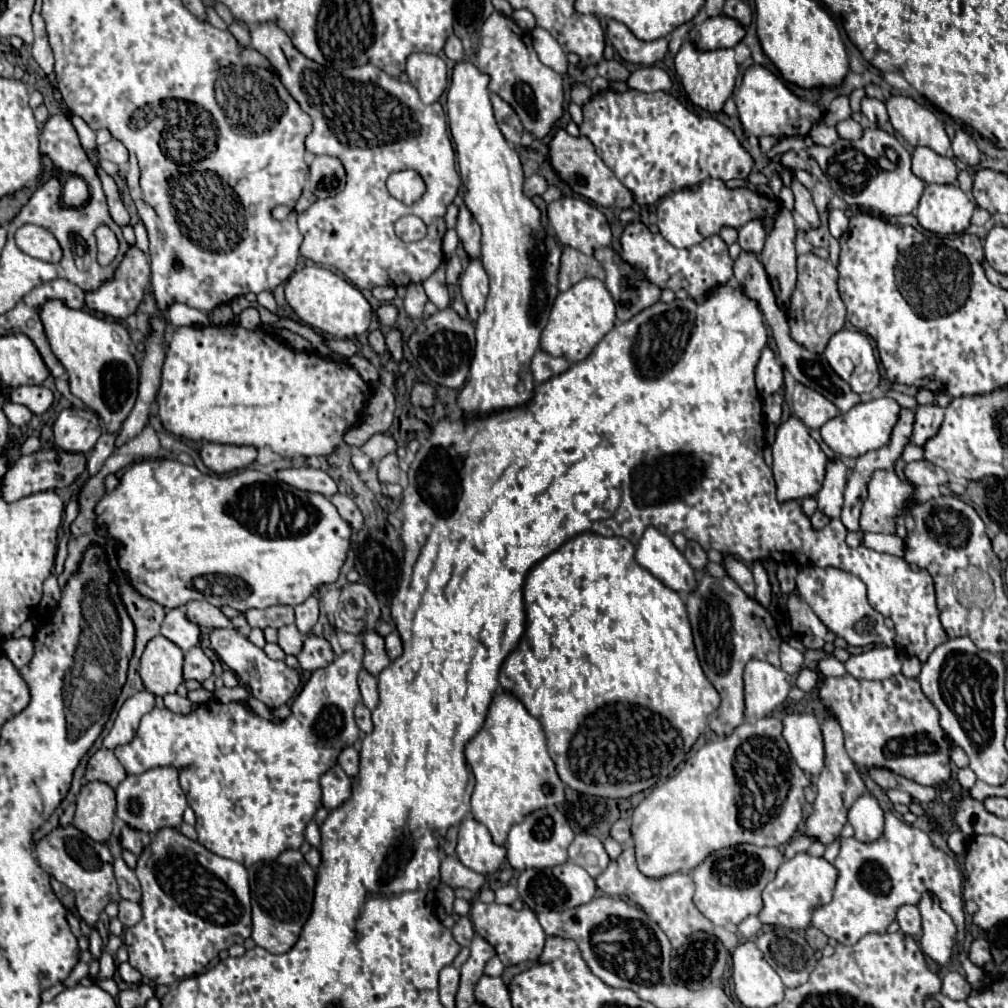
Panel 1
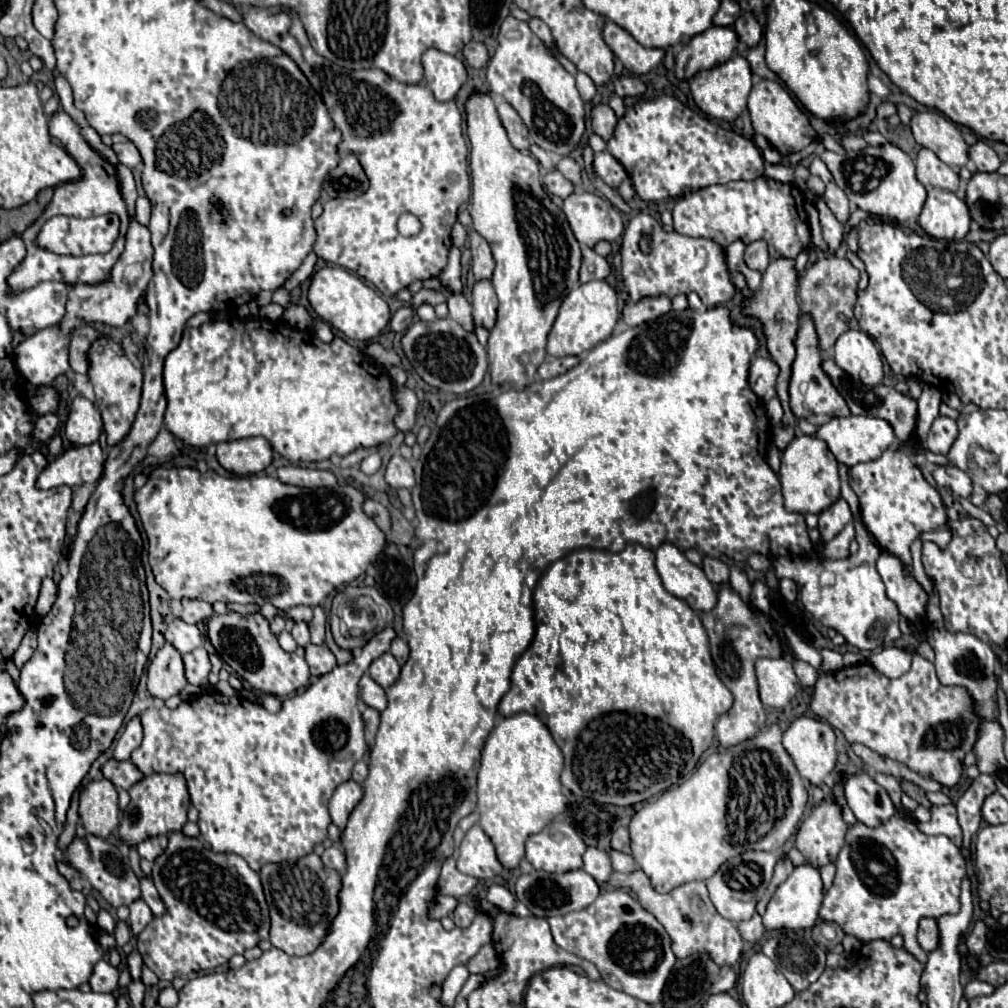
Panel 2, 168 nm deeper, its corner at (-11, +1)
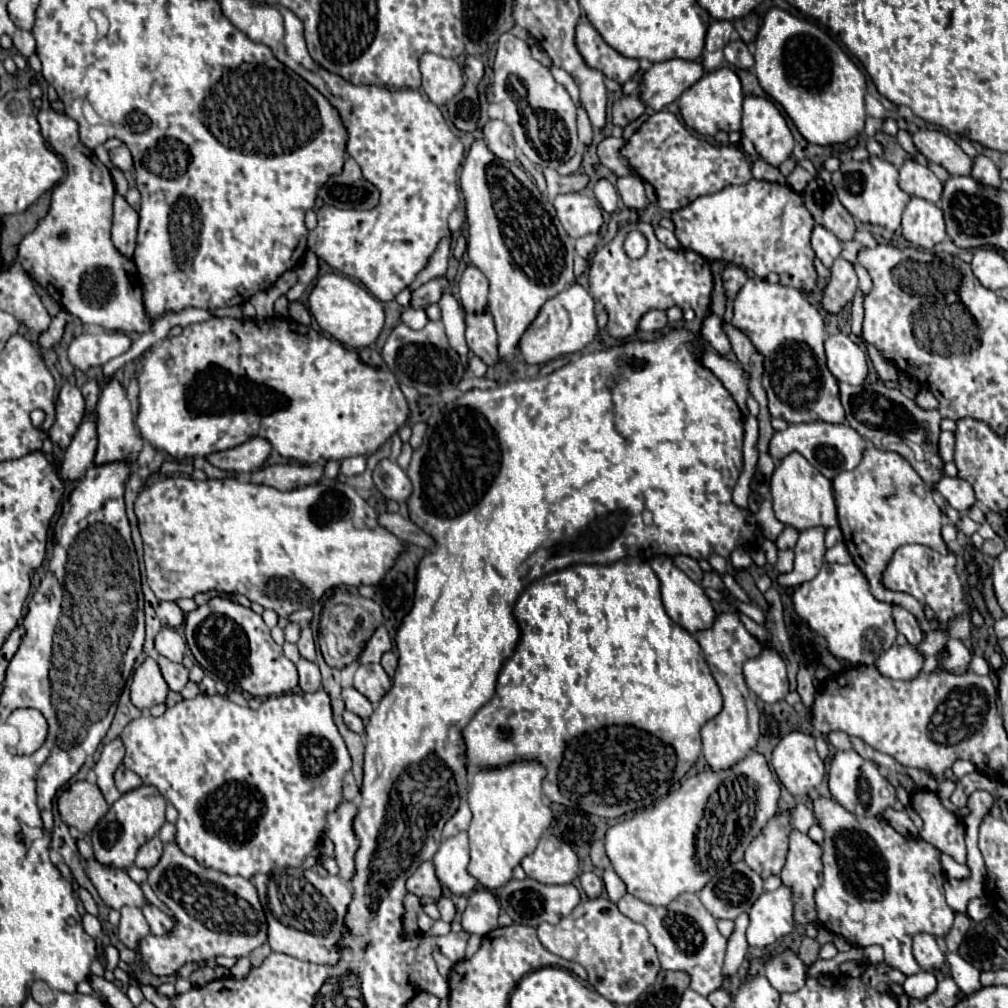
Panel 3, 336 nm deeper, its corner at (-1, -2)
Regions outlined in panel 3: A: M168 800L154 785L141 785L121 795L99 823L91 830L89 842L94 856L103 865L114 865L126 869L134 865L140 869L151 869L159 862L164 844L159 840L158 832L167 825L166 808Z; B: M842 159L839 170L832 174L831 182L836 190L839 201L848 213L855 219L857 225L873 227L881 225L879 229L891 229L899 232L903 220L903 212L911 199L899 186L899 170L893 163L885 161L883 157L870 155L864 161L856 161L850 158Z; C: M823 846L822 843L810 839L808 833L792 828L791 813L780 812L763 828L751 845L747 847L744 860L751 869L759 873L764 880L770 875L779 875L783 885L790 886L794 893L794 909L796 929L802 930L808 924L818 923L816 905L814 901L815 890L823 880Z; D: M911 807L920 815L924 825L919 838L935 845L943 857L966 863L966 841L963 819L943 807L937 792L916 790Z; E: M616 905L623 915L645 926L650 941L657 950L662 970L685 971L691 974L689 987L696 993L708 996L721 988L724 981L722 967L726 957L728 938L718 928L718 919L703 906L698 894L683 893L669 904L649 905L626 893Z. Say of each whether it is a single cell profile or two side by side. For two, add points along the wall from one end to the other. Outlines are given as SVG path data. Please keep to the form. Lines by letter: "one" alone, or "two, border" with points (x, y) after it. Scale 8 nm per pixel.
A: two, border (157, 836), (147, 840), (137, 850), (134, 863)
B: one
C: two, border (792, 828), (787, 837), (787, 852), (785, 862), (779, 873), (780, 875)
D: one
E: one

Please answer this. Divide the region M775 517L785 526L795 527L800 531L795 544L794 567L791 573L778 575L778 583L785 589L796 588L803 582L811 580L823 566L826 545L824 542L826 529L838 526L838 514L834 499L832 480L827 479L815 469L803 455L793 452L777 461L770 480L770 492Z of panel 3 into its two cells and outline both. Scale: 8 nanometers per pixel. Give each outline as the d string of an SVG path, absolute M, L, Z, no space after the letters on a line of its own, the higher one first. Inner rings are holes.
M789 453L777 461L776 469L771 476L768 497L772 500L775 517L785 526L795 527L797 531L817 526L825 527L825 530L838 526L832 480L815 469L815 466L800 453Z
M810 527L799 533L797 544L795 544L794 567L791 573L778 575L778 583L785 589L796 588L803 582L811 580L819 573L823 566L826 545L825 527Z

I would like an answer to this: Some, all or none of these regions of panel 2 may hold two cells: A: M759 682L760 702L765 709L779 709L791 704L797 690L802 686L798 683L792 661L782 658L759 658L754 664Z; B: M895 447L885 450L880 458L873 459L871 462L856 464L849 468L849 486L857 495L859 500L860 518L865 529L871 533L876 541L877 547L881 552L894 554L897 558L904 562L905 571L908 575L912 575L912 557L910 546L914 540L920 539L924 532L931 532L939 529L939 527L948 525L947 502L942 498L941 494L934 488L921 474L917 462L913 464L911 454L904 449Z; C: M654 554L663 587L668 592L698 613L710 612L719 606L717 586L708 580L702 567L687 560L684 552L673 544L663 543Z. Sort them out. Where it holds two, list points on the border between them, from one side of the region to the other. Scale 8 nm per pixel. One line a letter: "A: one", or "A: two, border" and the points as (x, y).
A: one
B: one
C: one

